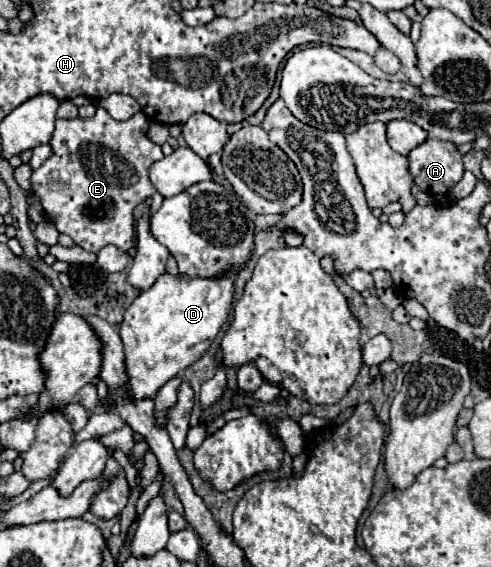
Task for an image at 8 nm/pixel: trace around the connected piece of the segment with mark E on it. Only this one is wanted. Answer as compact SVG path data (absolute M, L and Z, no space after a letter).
M98 107L92 119L58 119L50 139L52 155L32 171L32 191L40 197L48 219L60 233L72 237L76 245L86 251L98 253L104 245L116 245L122 251L130 251L134 245L134 217L132 211L138 203L156 193L148 179L148 169L154 161L162 159L162 149L148 139L150 119L138 111L128 121L112 119L106 109Z

